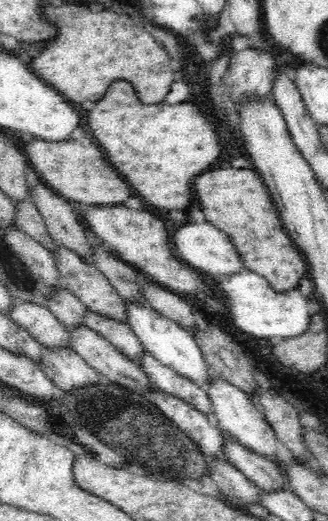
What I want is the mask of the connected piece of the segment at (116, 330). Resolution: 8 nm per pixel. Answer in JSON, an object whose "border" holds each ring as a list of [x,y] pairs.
{"border":[[[89,309],[84,315],[84,323],[86,327],[98,333],[99,337],[106,339],[120,353],[140,364],[139,360],[145,349],[128,324],[120,323],[109,317],[102,317]]]}

